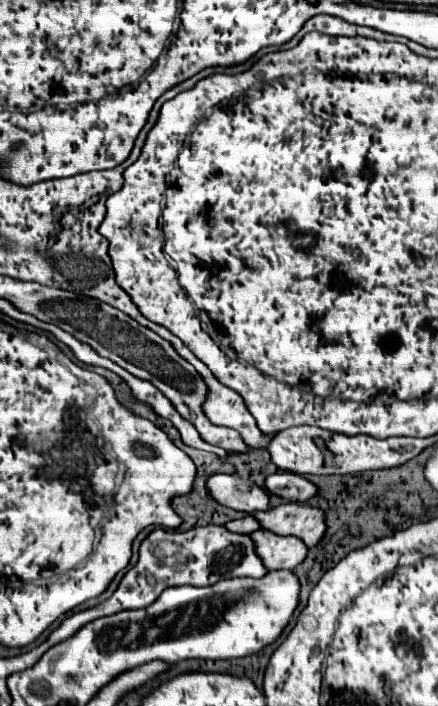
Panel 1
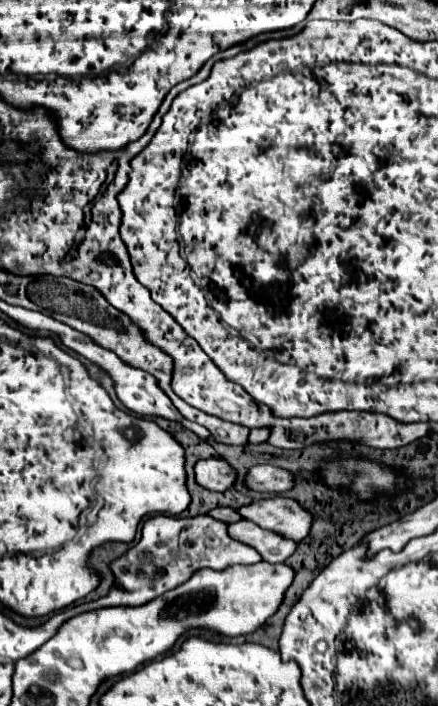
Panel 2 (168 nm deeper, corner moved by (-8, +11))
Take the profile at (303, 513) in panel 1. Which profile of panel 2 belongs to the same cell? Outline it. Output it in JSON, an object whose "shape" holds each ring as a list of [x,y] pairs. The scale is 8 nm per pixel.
{"shape":[[[270,496],[236,508],[236,512],[244,520],[250,520],[264,530],[276,532],[294,542],[304,540],[306,532],[310,532],[310,514],[292,498]]]}

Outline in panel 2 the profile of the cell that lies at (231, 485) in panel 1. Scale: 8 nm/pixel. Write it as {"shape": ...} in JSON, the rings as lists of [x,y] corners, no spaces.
{"shape":[[[204,458],[194,464],[196,482],[208,490],[224,492],[236,482],[236,472],[220,458]]]}

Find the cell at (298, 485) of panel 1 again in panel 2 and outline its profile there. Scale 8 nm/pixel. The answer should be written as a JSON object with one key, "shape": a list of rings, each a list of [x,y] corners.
{"shape":[[[252,466],[246,476],[246,486],[256,492],[282,494],[290,490],[290,484],[292,484],[290,472],[274,466]]]}

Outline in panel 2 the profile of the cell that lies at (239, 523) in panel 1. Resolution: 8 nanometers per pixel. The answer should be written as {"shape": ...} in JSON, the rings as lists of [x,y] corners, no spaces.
{"shape":[[[212,508],[212,510],[208,512],[208,516],[220,520],[220,522],[226,522],[226,524],[236,522],[236,520],[242,520],[234,508]]]}

